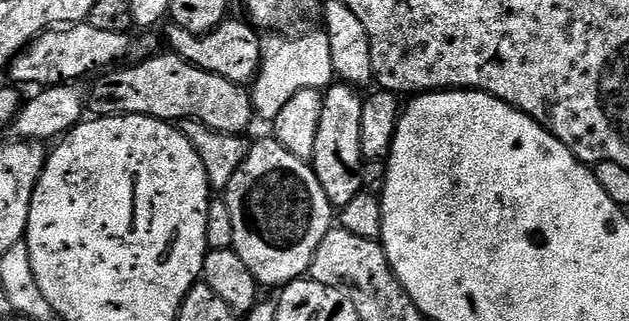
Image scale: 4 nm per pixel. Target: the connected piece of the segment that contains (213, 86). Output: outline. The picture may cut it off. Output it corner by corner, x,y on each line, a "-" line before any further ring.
154,53
147,59
130,62
130,67
122,71
110,70
88,92
87,103
94,116
103,115
146,115
152,119
180,121
197,119
216,131
225,131
228,135
240,135
248,132
248,127
255,122
253,100
250,92
242,84
232,83
215,73
207,73
172,53

